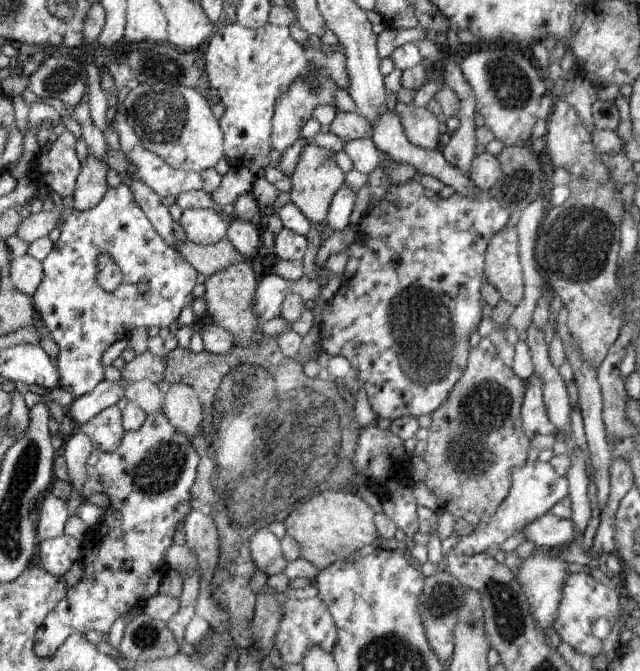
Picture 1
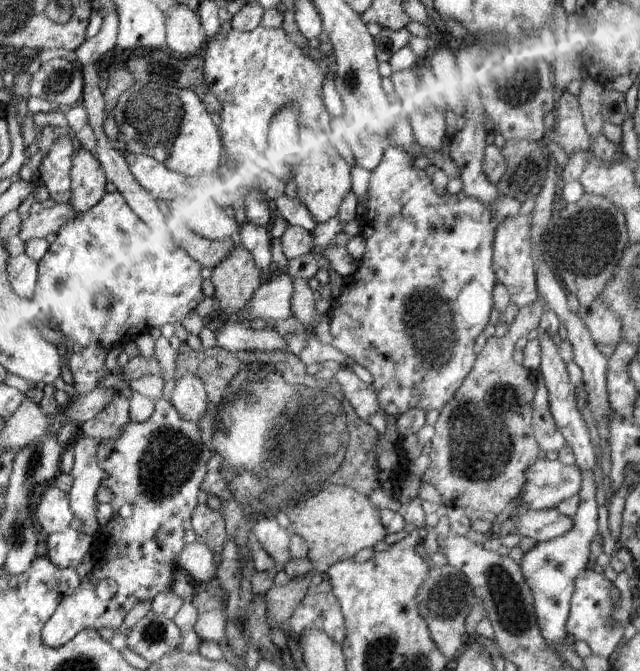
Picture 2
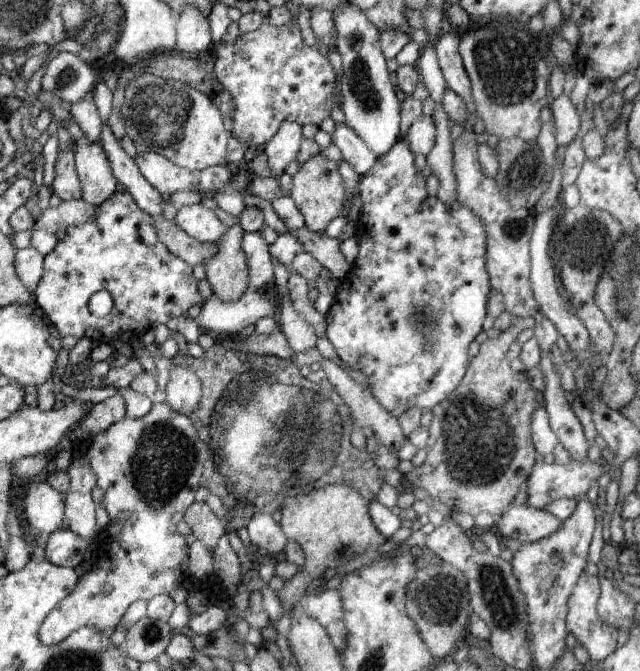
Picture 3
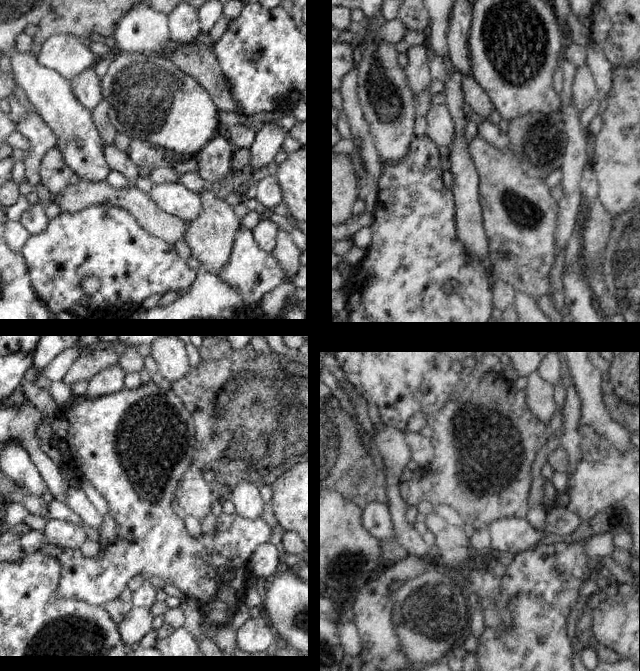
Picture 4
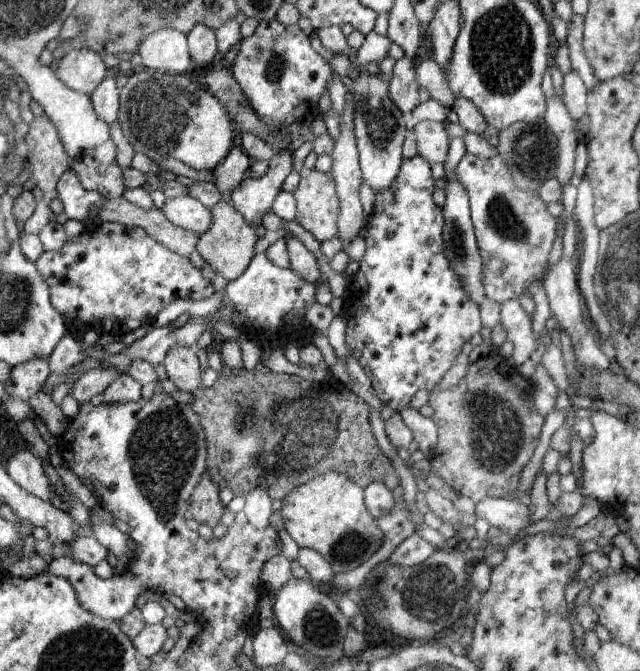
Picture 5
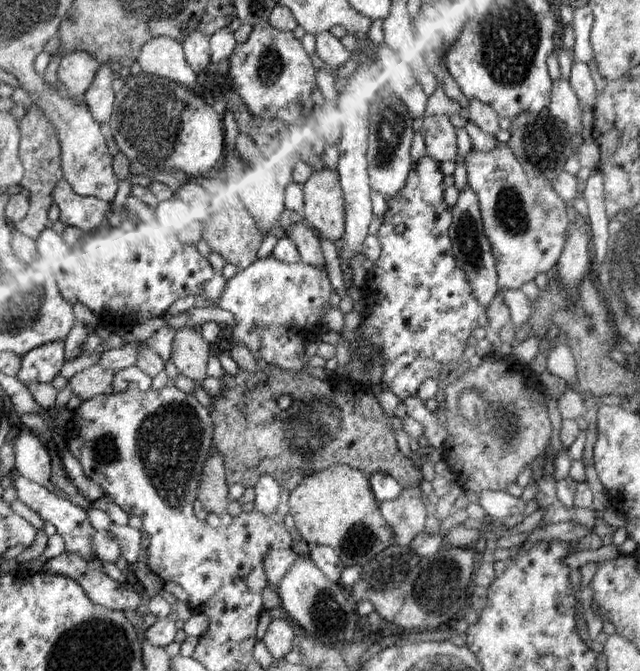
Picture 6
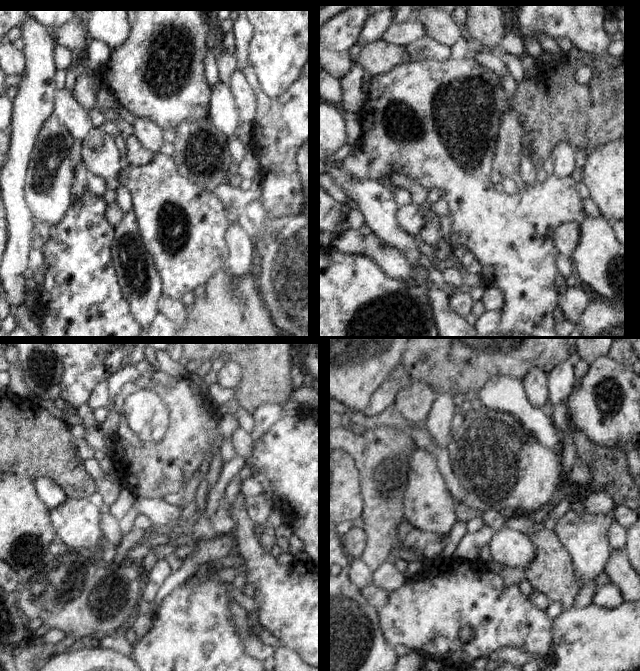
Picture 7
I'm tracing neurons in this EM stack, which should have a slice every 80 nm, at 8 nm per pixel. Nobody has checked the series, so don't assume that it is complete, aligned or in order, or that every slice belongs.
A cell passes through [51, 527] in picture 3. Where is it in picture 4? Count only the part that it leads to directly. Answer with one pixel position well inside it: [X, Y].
[15, 462]

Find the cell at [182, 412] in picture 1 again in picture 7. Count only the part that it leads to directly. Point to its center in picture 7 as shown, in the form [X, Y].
[485, 22]

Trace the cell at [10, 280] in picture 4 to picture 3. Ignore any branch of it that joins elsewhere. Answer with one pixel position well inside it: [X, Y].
[17, 341]

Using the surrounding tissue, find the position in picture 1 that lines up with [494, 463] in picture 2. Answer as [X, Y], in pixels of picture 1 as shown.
[488, 466]

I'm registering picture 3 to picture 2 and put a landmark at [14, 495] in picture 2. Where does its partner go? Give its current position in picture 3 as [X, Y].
[8, 498]

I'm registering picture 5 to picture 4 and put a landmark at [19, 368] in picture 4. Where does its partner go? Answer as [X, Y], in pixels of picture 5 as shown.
[31, 384]

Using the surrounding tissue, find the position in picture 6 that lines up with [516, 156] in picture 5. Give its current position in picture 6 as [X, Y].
[524, 151]

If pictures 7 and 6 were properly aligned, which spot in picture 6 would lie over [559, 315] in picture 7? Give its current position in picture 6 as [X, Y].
[263, 640]

